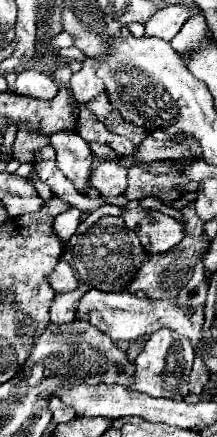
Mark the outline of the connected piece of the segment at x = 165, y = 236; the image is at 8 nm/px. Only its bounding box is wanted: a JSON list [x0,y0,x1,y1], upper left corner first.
[124,207,184,255]

